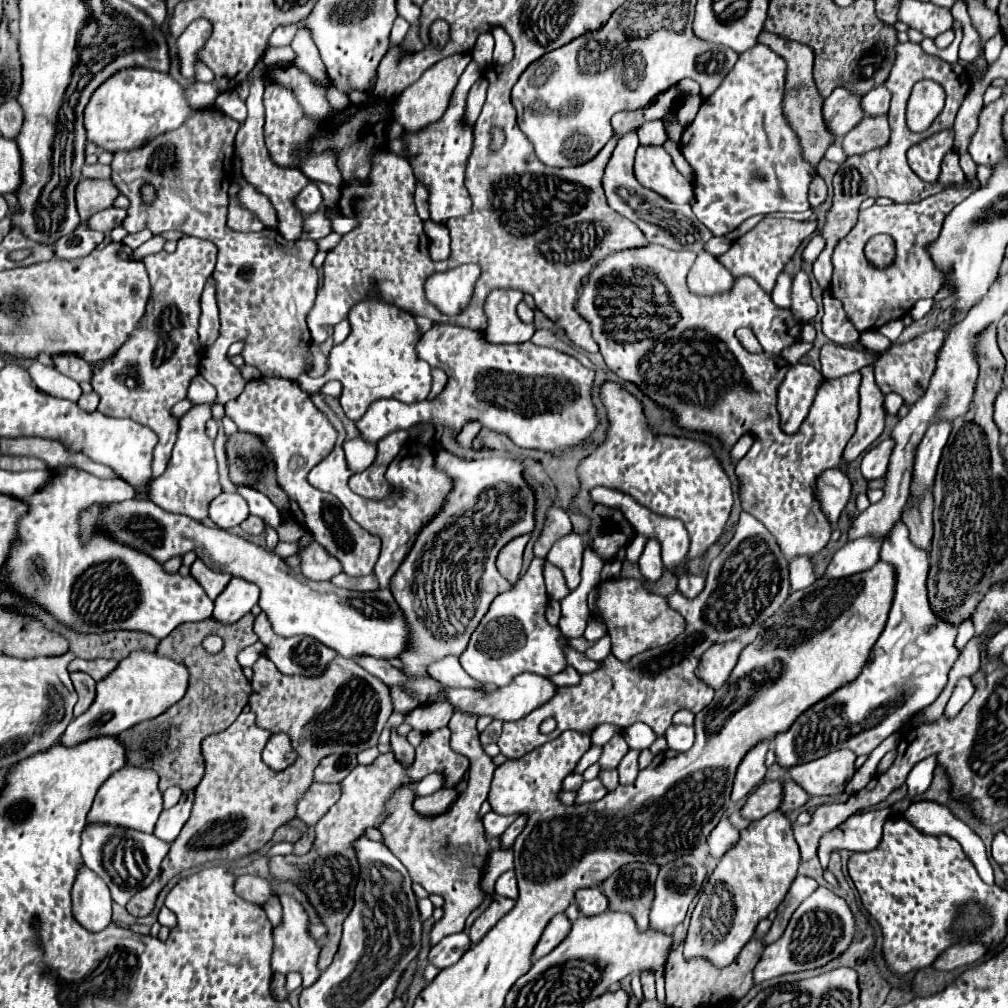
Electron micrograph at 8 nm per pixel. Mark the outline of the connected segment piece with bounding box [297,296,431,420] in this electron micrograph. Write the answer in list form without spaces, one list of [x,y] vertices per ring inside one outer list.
[[[371,296],[351,308],[349,322],[351,334],[341,344],[333,346],[325,376],[313,380],[309,376],[299,376],[299,386],[311,394],[325,382],[339,380],[343,386],[341,406],[351,420],[359,420],[369,404],[379,398],[405,400],[407,404],[425,400],[431,390],[431,366],[417,358],[415,344],[419,340],[419,328],[413,316]]]

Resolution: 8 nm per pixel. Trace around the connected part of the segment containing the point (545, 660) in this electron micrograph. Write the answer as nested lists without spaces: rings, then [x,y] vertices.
[[[533,558],[525,576],[515,582],[515,588],[495,598],[477,630],[471,634],[469,646],[459,656],[459,660],[465,672],[475,680],[499,688],[523,672],[553,676],[569,666],[563,652],[567,640],[559,626],[551,626],[545,618],[545,606],[549,598],[543,582],[543,566],[545,558]]]

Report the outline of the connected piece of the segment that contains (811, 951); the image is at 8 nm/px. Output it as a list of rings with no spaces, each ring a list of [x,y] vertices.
[[[819,886],[793,912],[785,934],[763,950],[763,956],[753,970],[753,980],[755,984],[761,984],[765,980],[771,980],[783,974],[805,972],[805,970],[827,966],[849,948],[849,944],[853,942],[853,936],[855,936],[855,918],[847,902],[837,894],[833,894],[829,888]]]

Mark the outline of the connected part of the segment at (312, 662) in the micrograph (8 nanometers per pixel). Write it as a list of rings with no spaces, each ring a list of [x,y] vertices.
[[[265,612],[255,618],[255,634],[267,646],[267,658],[289,676],[317,676],[337,656],[331,648],[309,636],[275,636]]]

